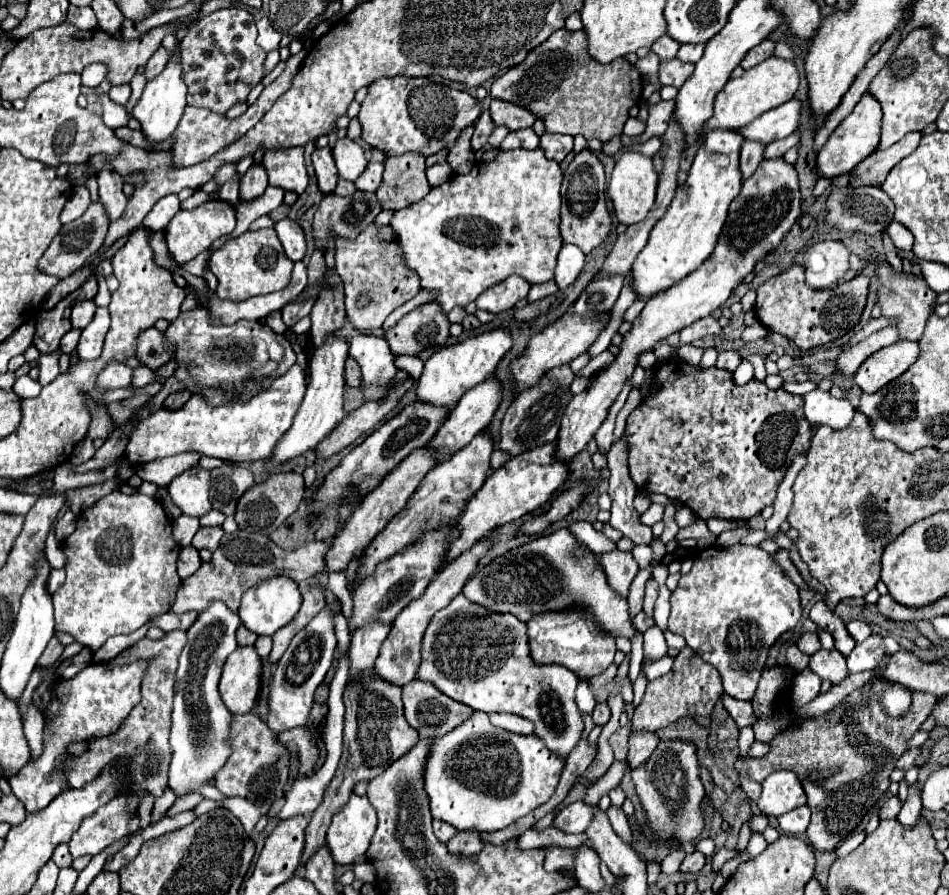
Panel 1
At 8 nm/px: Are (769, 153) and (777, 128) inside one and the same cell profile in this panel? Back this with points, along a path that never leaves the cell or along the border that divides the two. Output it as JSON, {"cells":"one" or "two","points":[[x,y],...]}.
{"cells":"two","points":[[765,146],[772,144],[774,141],[782,140],[784,139],[784,137],[789,137],[792,133],[797,132]]}

